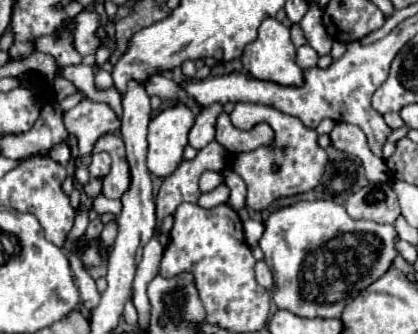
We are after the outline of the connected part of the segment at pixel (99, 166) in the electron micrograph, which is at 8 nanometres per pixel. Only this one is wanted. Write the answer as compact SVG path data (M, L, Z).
M96 153L92 155L92 163L88 165L92 177L106 177L110 169L110 157L108 153Z

